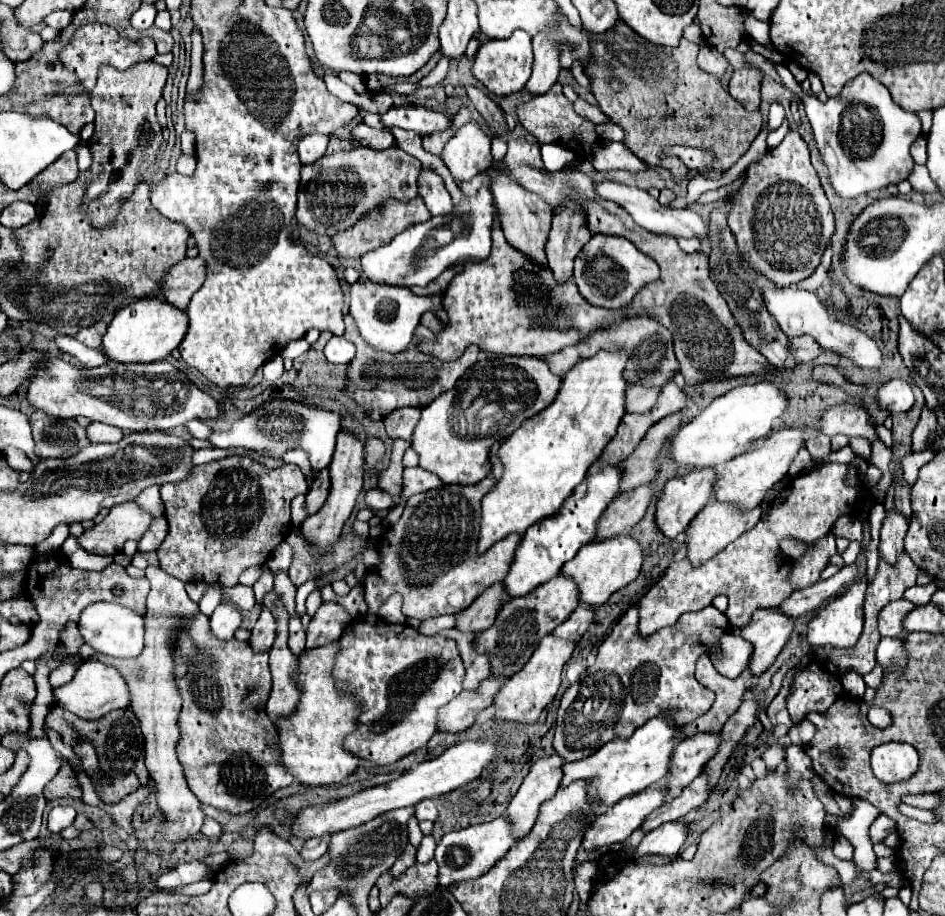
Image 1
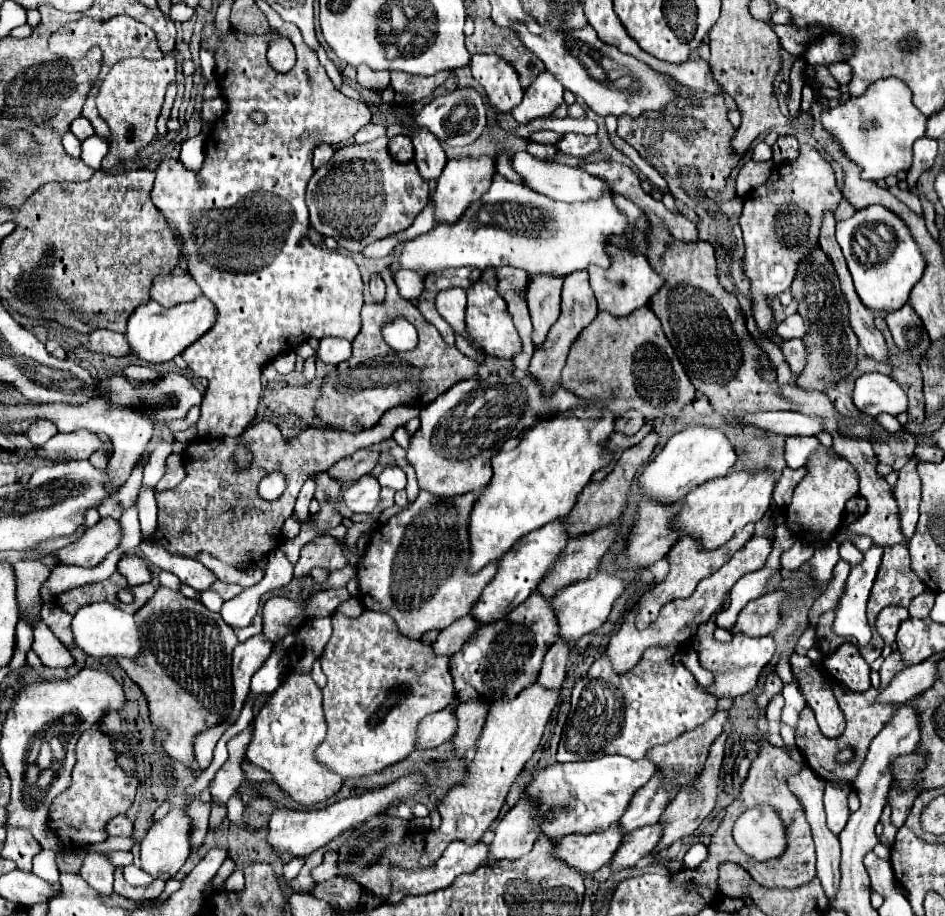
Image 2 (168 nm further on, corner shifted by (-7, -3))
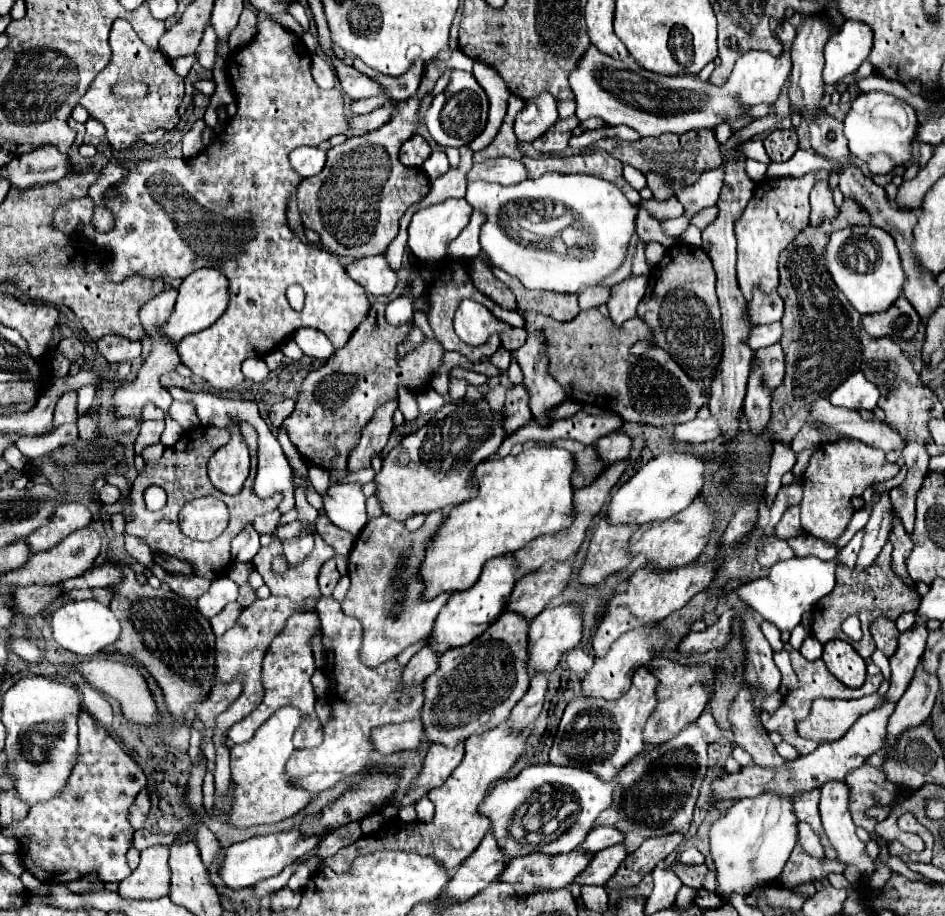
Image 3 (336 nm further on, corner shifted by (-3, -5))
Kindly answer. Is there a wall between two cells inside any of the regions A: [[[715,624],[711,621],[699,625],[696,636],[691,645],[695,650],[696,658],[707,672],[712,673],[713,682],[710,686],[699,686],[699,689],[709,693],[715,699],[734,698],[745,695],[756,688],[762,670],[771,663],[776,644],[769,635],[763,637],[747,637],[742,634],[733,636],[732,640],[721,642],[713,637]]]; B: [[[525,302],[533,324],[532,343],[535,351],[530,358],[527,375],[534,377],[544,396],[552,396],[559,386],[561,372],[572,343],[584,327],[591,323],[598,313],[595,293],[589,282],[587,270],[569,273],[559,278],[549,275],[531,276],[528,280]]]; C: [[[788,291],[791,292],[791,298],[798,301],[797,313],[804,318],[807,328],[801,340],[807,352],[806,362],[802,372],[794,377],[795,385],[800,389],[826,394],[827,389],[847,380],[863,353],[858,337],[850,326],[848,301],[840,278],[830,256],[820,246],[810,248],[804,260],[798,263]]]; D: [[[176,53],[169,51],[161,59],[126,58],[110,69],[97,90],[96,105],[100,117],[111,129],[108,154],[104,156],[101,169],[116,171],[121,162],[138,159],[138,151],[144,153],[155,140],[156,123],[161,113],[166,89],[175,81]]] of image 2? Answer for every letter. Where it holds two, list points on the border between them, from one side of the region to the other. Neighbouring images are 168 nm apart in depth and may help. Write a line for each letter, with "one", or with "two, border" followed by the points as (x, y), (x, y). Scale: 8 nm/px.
A: one
B: two, border (563, 278), (560, 291), (560, 314), (549, 328), (543, 343), (535, 348)
C: one
D: one

